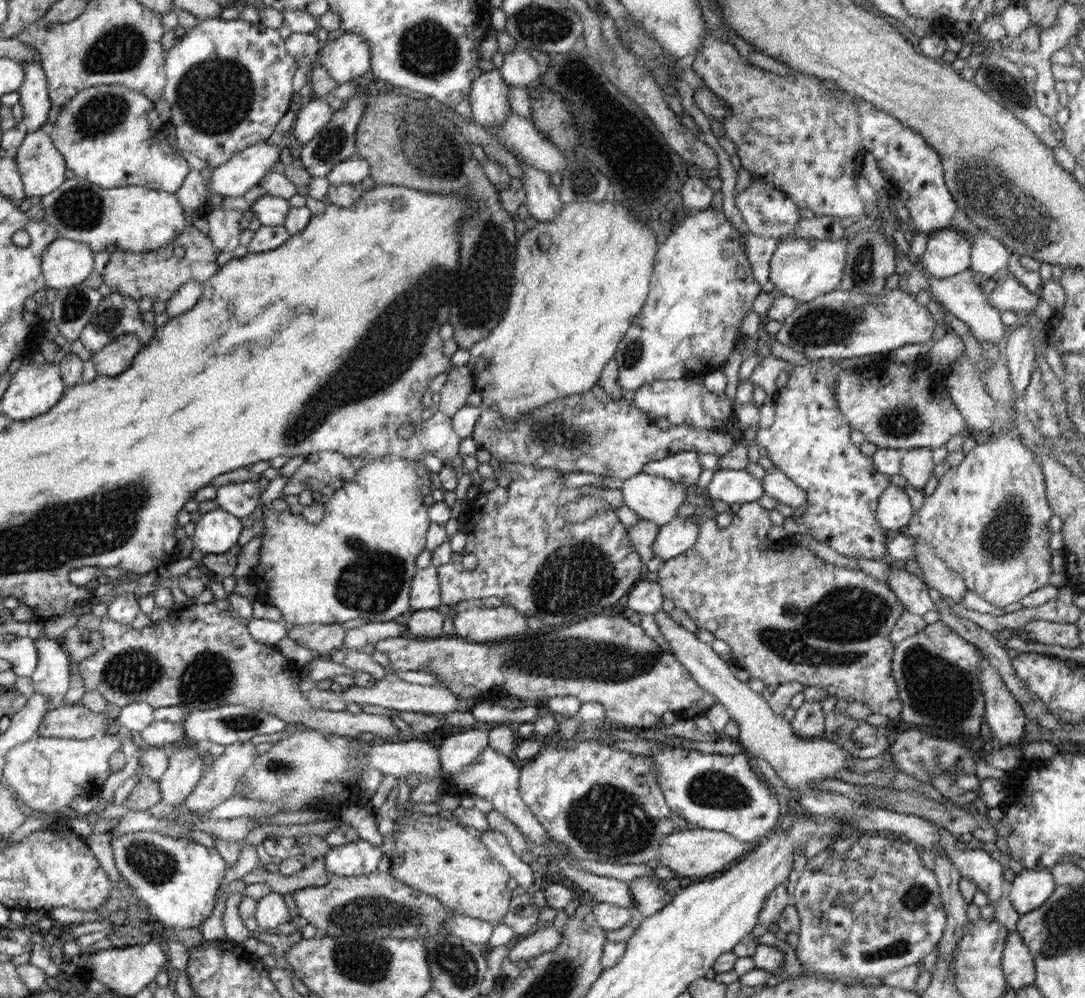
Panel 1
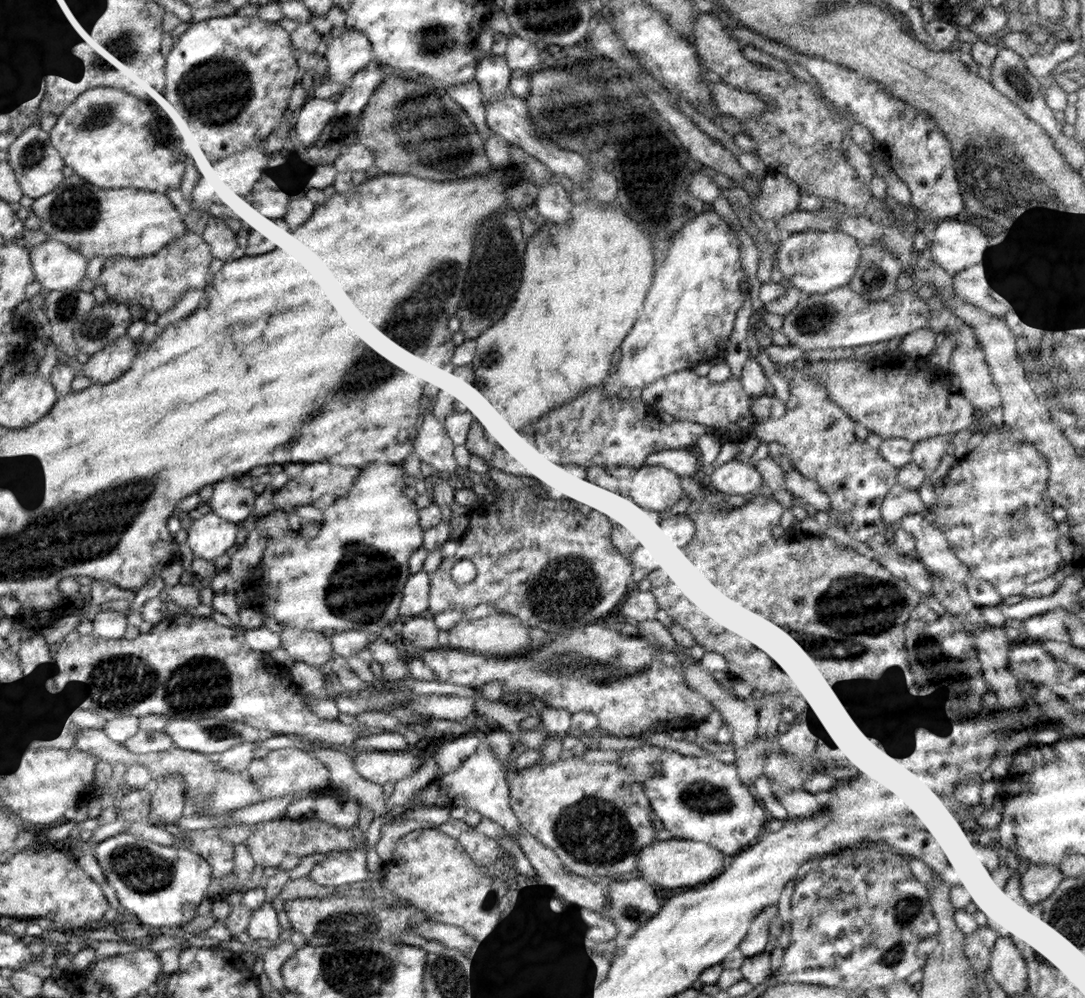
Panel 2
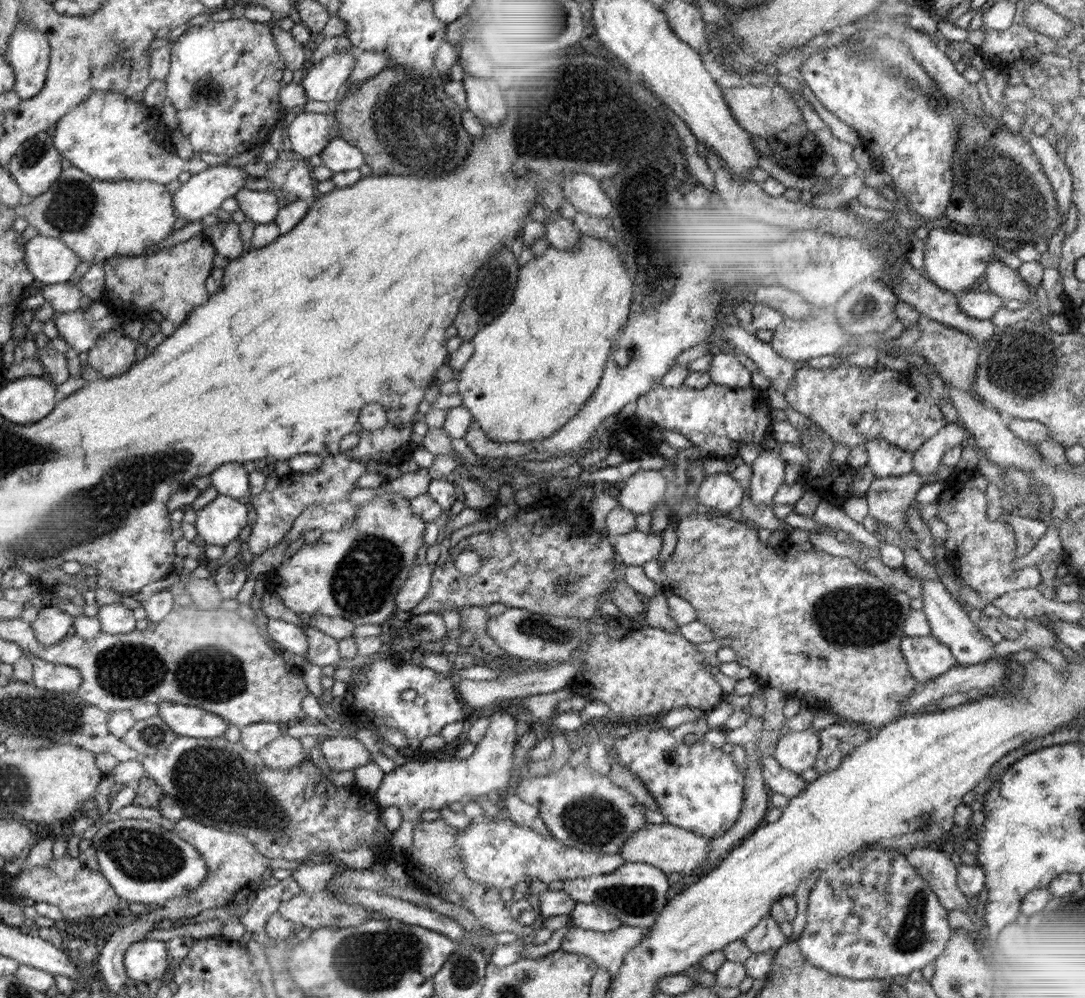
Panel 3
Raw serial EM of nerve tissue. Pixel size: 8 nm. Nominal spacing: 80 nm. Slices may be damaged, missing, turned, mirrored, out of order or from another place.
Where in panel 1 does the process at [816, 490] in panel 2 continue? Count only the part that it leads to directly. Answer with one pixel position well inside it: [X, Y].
[776, 484]

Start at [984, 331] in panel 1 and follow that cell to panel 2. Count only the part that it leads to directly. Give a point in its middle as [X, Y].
[973, 284]

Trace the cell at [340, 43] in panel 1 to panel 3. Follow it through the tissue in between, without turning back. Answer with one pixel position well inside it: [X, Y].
[327, 78]

